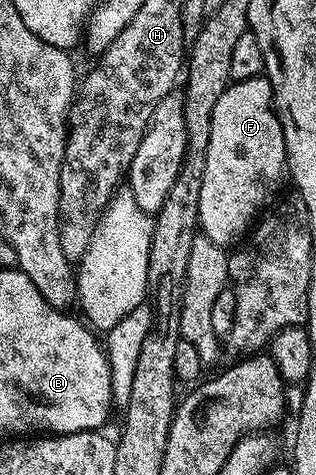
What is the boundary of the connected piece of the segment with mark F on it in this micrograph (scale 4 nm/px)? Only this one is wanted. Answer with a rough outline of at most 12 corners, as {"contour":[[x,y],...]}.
{"contour":[[266,76],[217,107],[199,229],[234,246],[288,173]]}

